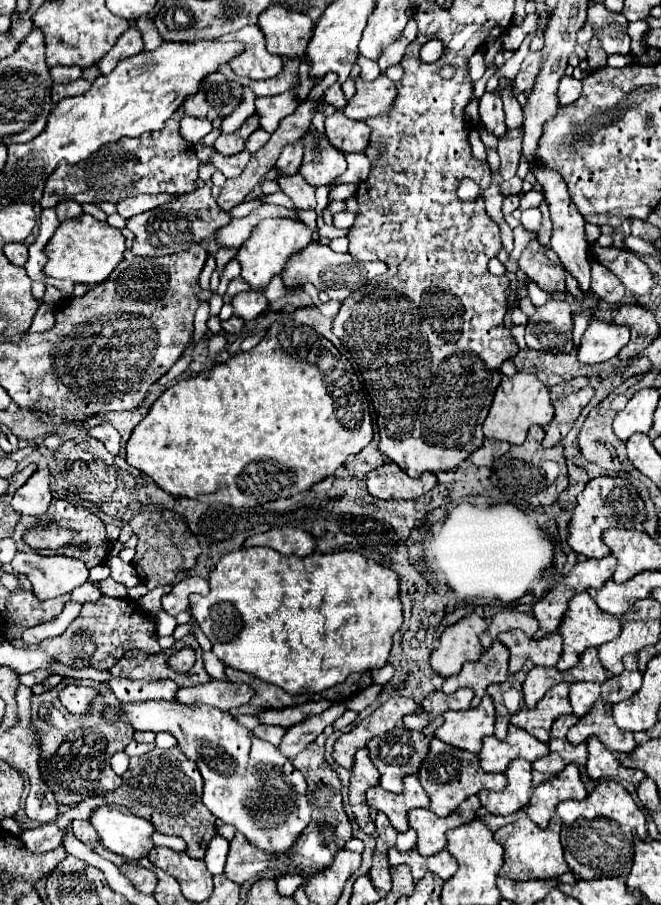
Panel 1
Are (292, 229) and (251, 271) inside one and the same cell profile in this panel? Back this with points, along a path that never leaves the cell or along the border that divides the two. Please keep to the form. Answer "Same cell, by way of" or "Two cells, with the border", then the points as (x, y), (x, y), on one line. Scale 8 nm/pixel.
Same cell, by way of (269, 250)

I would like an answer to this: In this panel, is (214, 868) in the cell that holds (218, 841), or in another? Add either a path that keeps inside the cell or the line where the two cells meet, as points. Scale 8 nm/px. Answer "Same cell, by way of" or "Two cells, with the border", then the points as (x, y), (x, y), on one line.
Same cell, by way of (212, 855)

